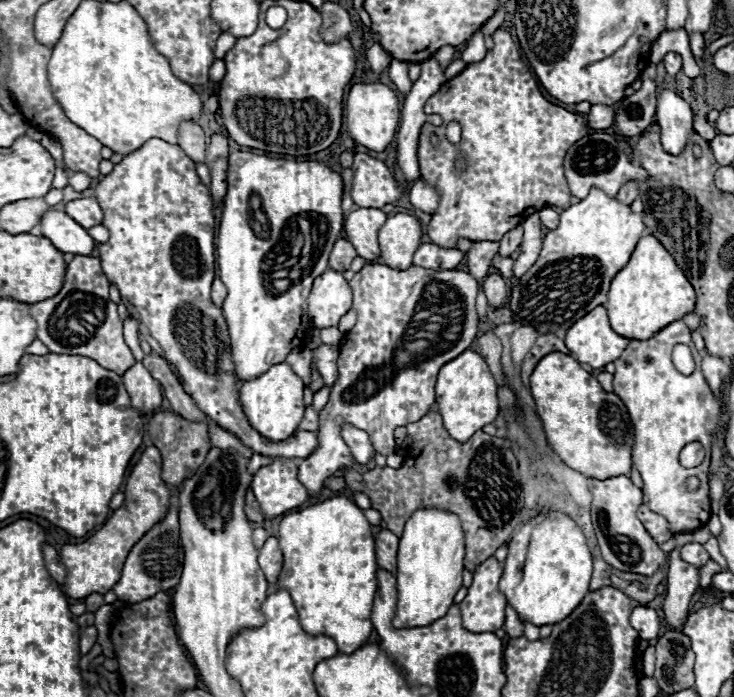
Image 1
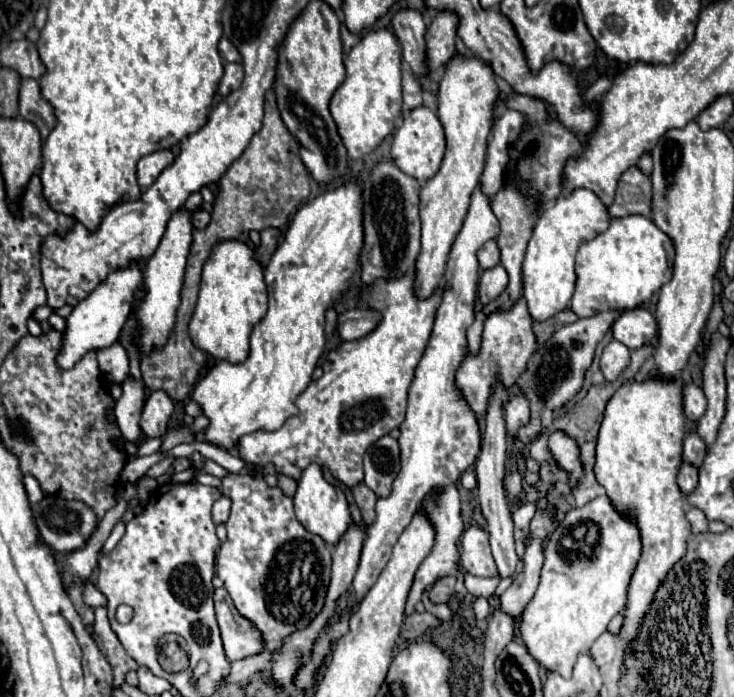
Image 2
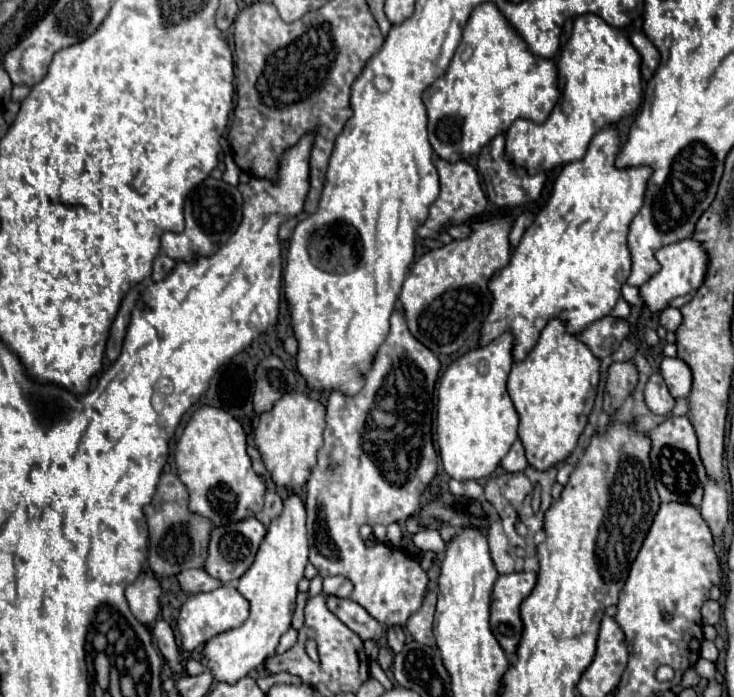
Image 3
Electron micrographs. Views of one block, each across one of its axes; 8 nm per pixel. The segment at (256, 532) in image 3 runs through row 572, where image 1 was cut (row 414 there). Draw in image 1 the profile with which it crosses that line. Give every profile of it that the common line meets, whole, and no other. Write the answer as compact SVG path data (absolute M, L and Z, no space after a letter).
M152 138L152 140L144 142L144 146L140 146L138 150L126 154L126 156L122 158L122 162L118 162L118 164L114 166L114 170L112 170L110 174L106 174L106 176L98 182L98 186L96 186L96 198L98 198L98 202L100 202L102 210L104 210L104 220L102 220L102 224L104 224L104 226L108 228L108 232L110 232L108 242L96 246L98 252L100 252L100 260L102 260L104 274L108 276L110 284L114 284L114 286L120 290L122 300L124 300L126 304L130 304L128 310L136 312L136 318L148 328L150 336L160 344L160 348L164 350L164 358L176 368L176 372L178 372L178 376L180 376L180 382L182 382L184 390L196 400L196 404L198 404L212 420L216 420L216 422L218 422L220 426L224 426L226 430L234 432L234 434L236 434L246 446L250 446L256 454L264 454L264 456L286 456L286 458L306 458L306 456L310 456L310 454L318 448L318 434L316 434L316 432L302 430L302 432L292 434L292 438L286 438L284 442L268 442L266 438L260 438L260 434L256 434L256 430L250 428L248 420L244 418L244 412L240 410L240 402L238 402L238 378L234 376L234 364L232 364L232 360L230 360L230 344L228 344L230 338L228 338L226 320L224 320L224 316L222 316L222 310L216 308L216 306L212 304L212 300L210 300L212 280L216 277L214 268L216 259L214 245L214 214L212 214L214 204L212 204L210 190L200 182L200 178L198 178L198 174L196 174L196 166L194 166L192 158L188 158L188 156L180 150L180 146L168 144L168 142L158 140L158 138Z

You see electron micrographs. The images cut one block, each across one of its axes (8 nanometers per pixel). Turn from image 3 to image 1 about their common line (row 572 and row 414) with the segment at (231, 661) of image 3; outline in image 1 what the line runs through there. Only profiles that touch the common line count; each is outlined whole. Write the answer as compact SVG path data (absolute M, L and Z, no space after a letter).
M282 362L270 366L270 370L260 374L256 380L244 382L240 388L240 404L250 426L266 440L278 442L290 438L296 432L300 420L304 418L302 392L304 392L304 382L292 372L288 364Z

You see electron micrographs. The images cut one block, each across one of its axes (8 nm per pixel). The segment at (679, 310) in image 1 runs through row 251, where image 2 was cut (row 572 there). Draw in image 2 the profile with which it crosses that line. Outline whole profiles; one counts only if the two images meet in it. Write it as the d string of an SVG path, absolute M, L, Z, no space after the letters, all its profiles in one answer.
M650 376L640 382L626 380L612 400L608 400L608 408L604 412L604 420L600 426L598 446L596 446L596 480L606 488L606 494L614 502L620 512L632 512L642 536L642 556L634 570L630 590L628 590L628 606L624 612L624 626L620 636L630 642L642 624L644 612L648 610L656 588L662 584L666 572L684 556L686 540L690 536L690 522L684 514L684 498L676 484L676 476L682 464L682 444L684 444L684 380L682 378L664 378Z

